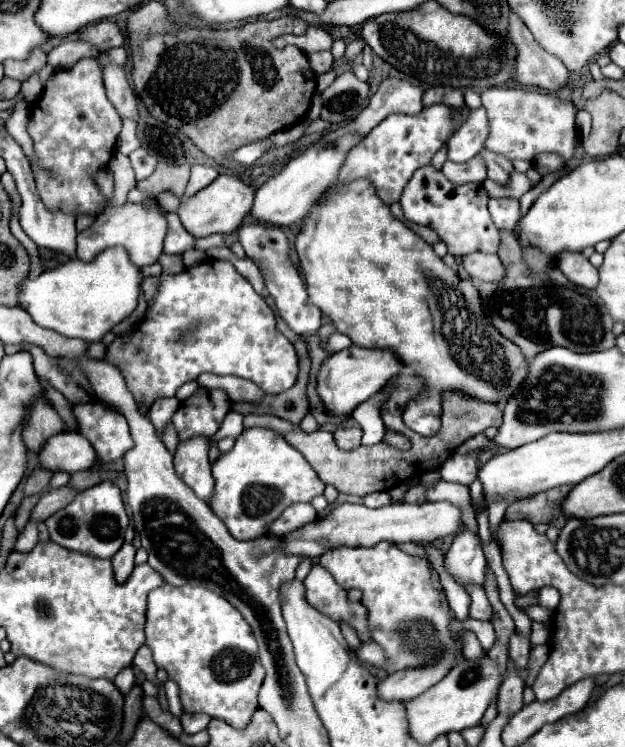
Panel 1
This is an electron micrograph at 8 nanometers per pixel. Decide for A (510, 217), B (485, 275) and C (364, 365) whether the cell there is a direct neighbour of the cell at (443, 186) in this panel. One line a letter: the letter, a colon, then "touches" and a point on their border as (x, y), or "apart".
A: touches (490, 215)
B: touches (479, 251)
C: apart

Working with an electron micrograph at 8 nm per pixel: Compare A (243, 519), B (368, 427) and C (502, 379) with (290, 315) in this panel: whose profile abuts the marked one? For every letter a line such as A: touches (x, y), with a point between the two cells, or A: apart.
A: apart
B: apart
C: touches (307, 291)

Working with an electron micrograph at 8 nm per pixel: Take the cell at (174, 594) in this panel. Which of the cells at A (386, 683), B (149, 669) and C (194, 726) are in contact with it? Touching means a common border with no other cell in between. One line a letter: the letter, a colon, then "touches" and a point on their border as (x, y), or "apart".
A: apart
B: touches (152, 656)
C: touches (198, 712)

